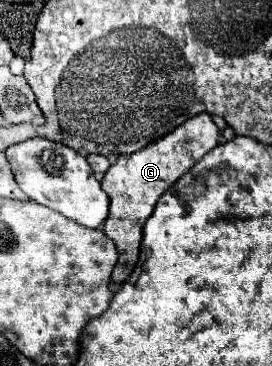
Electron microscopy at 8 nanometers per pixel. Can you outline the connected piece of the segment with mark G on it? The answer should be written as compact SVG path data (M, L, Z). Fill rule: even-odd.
M203 113L191 117L183 125L179 125L169 135L161 137L159 141L135 151L133 155L119 155L117 163L109 167L107 175L101 181L103 191L109 195L109 217L103 223L103 233L117 245L119 261L111 273L113 283L123 283L139 257L139 243L141 243L141 229L159 197L175 185L175 181L185 175L207 151L211 151L219 143L219 129L213 119Z

